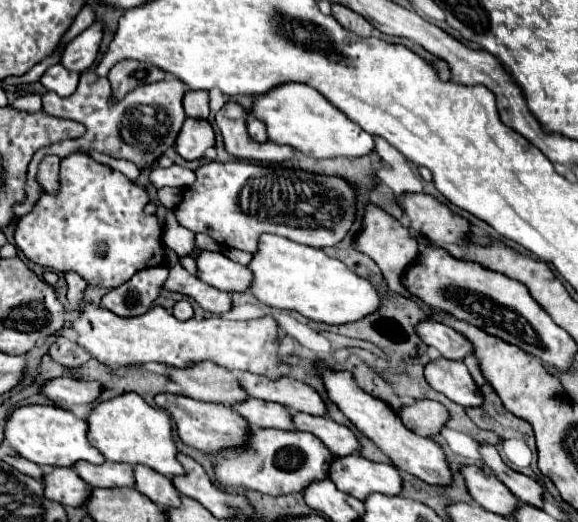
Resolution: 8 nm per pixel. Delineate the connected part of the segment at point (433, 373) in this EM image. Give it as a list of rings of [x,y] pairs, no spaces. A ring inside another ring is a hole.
[[[438,358],[424,366],[426,382],[436,390],[448,396],[452,402],[460,406],[480,406],[482,398],[478,396],[478,388],[468,374],[468,368],[460,360]]]

